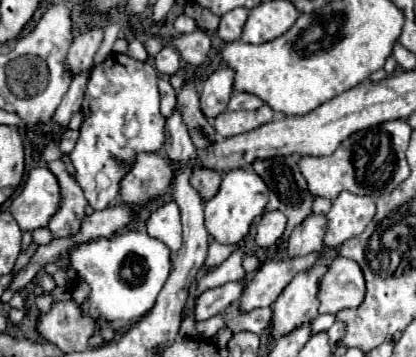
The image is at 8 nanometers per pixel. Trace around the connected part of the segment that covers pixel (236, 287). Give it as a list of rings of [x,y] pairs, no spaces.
[[[225,283],[221,287],[215,289],[207,289],[203,291],[193,305],[193,317],[197,321],[205,321],[213,315],[219,315],[221,311],[225,311],[233,301],[237,301],[243,293],[243,285],[241,283]]]

